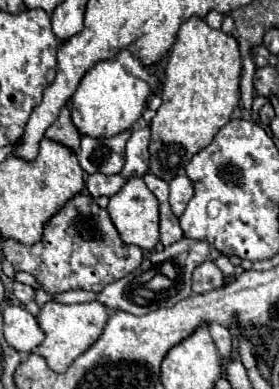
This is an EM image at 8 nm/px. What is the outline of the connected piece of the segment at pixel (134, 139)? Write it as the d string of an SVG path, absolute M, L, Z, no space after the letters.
M149 126L133 130L131 138L125 148L125 166L121 170L121 176L125 178L135 178L143 176L149 168L149 140L151 140L151 130Z

